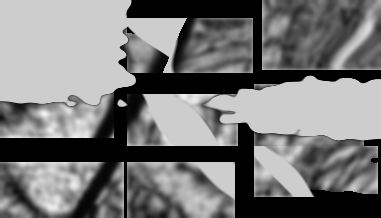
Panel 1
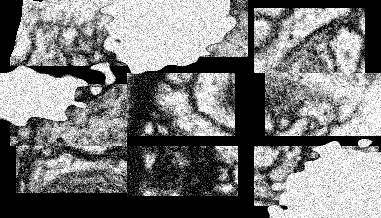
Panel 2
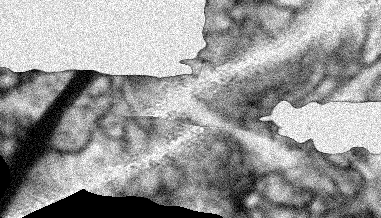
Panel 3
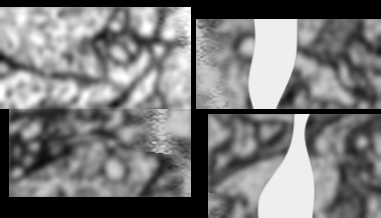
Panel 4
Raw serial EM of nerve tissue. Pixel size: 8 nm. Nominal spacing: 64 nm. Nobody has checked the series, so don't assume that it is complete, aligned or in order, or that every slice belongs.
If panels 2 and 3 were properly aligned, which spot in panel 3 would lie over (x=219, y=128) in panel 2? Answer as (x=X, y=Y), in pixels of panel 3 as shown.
(x=215, y=115)

